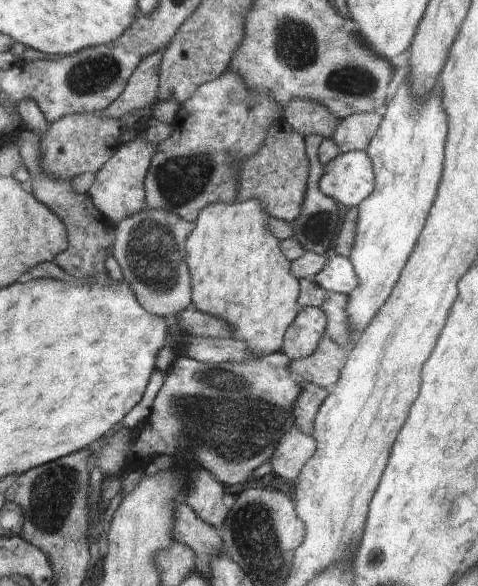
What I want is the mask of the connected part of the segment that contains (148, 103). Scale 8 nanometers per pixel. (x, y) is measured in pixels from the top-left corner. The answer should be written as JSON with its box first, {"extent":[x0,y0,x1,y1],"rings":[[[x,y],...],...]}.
{"extent":[103,51,163,119],"rings":[[[156,51],[144,57],[128,79],[122,96],[114,100],[103,111],[110,118],[119,119],[132,111],[152,107],[157,100],[159,68],[163,51]]]}

